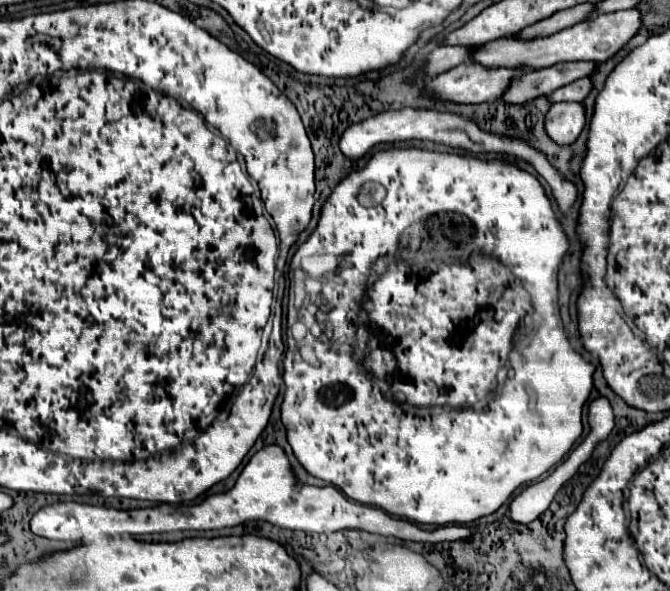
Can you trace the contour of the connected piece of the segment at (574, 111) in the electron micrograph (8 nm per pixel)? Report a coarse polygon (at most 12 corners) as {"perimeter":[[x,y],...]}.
{"perimeter":[[556,103],[544,117],[548,137],[570,145],[584,129],[582,103]]}

